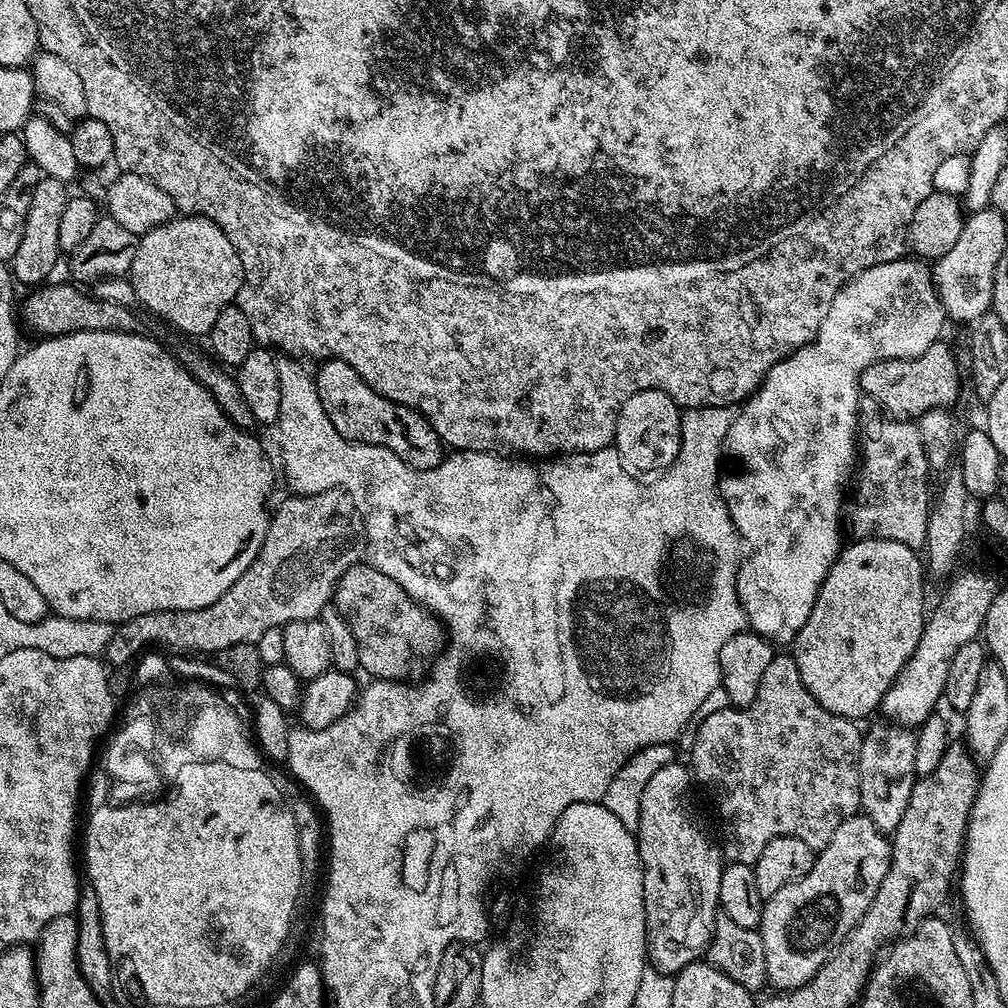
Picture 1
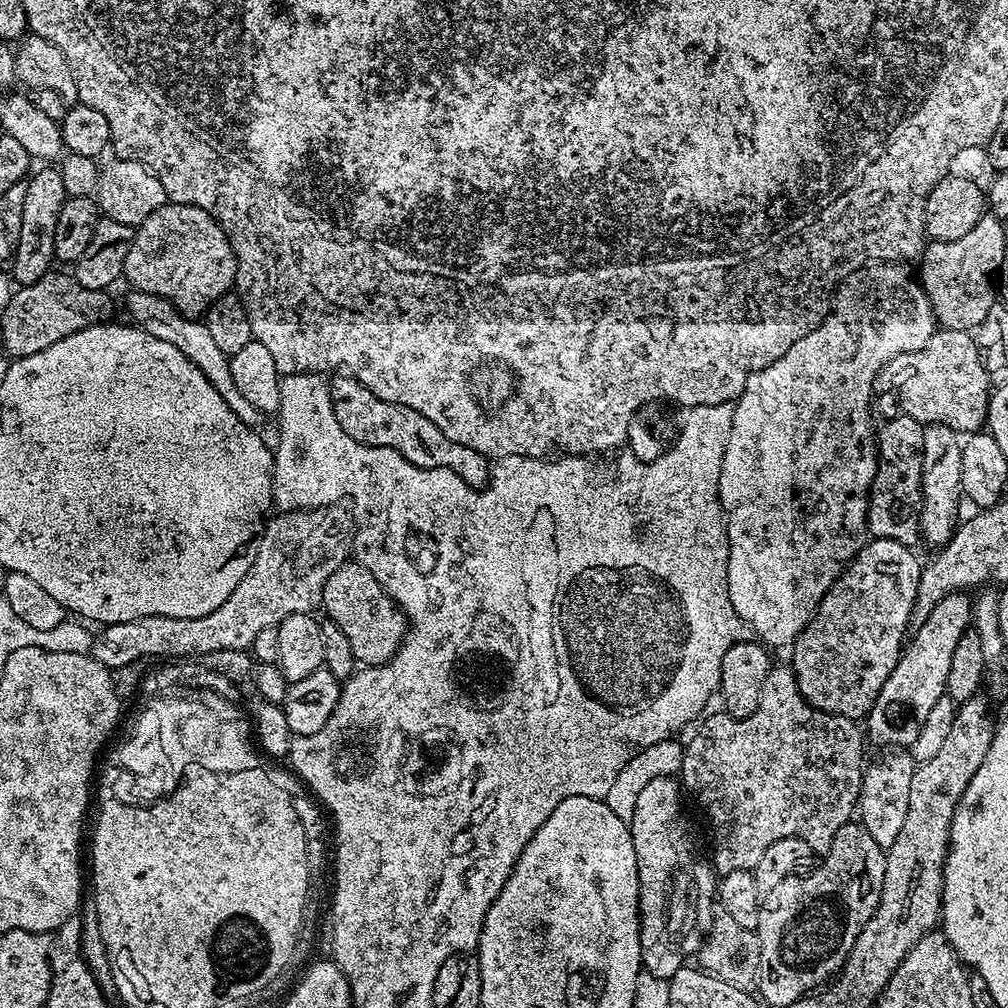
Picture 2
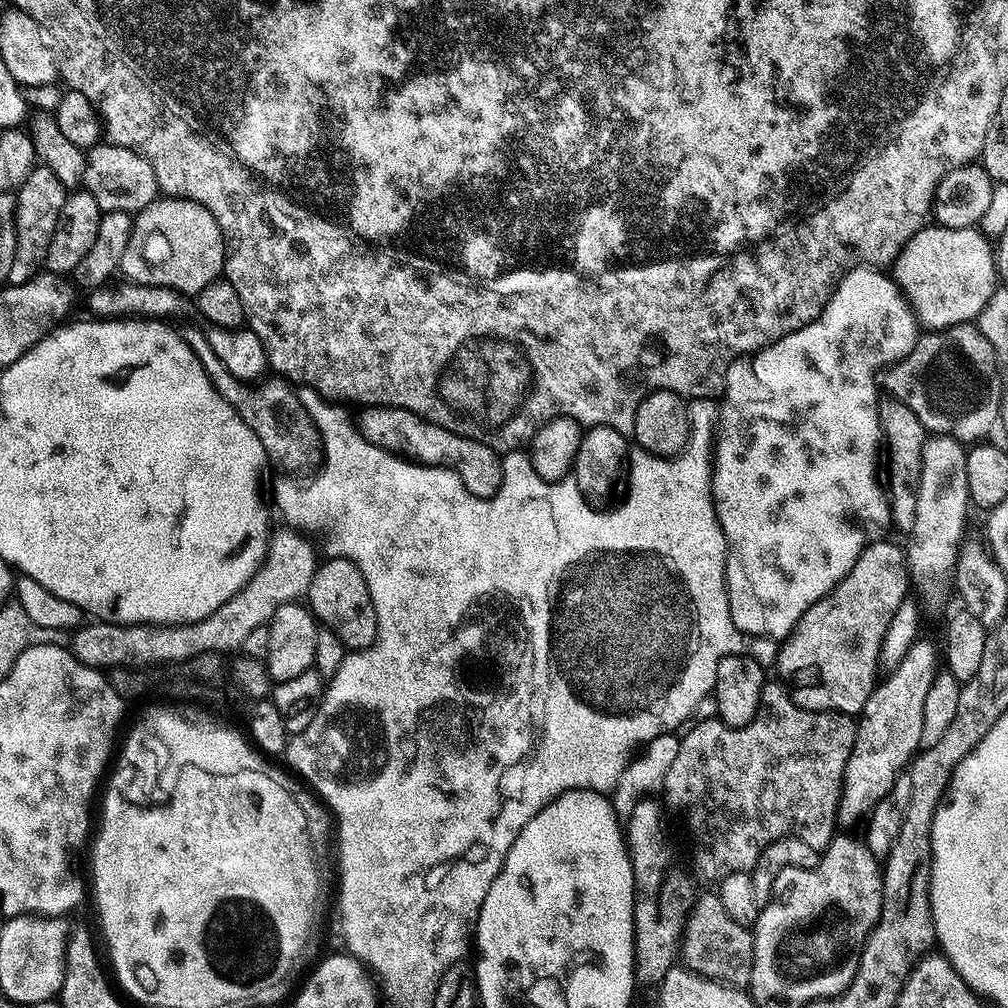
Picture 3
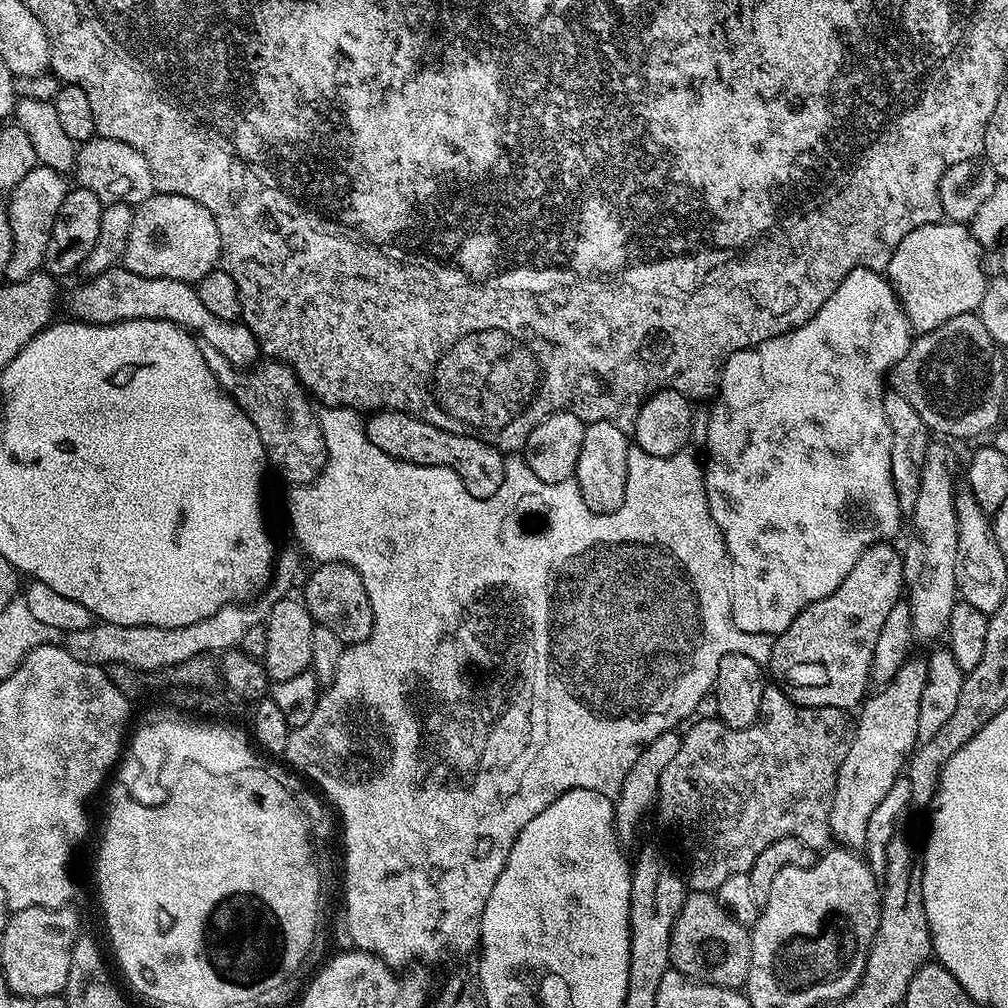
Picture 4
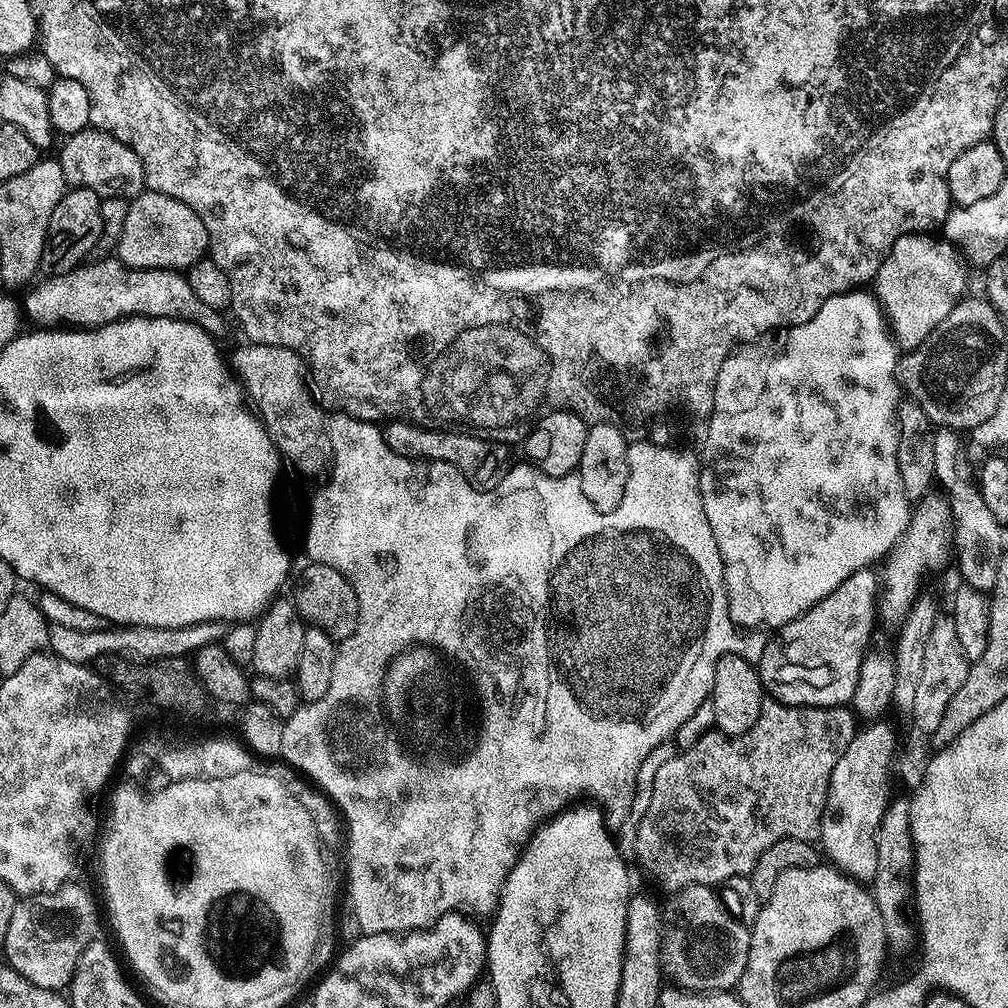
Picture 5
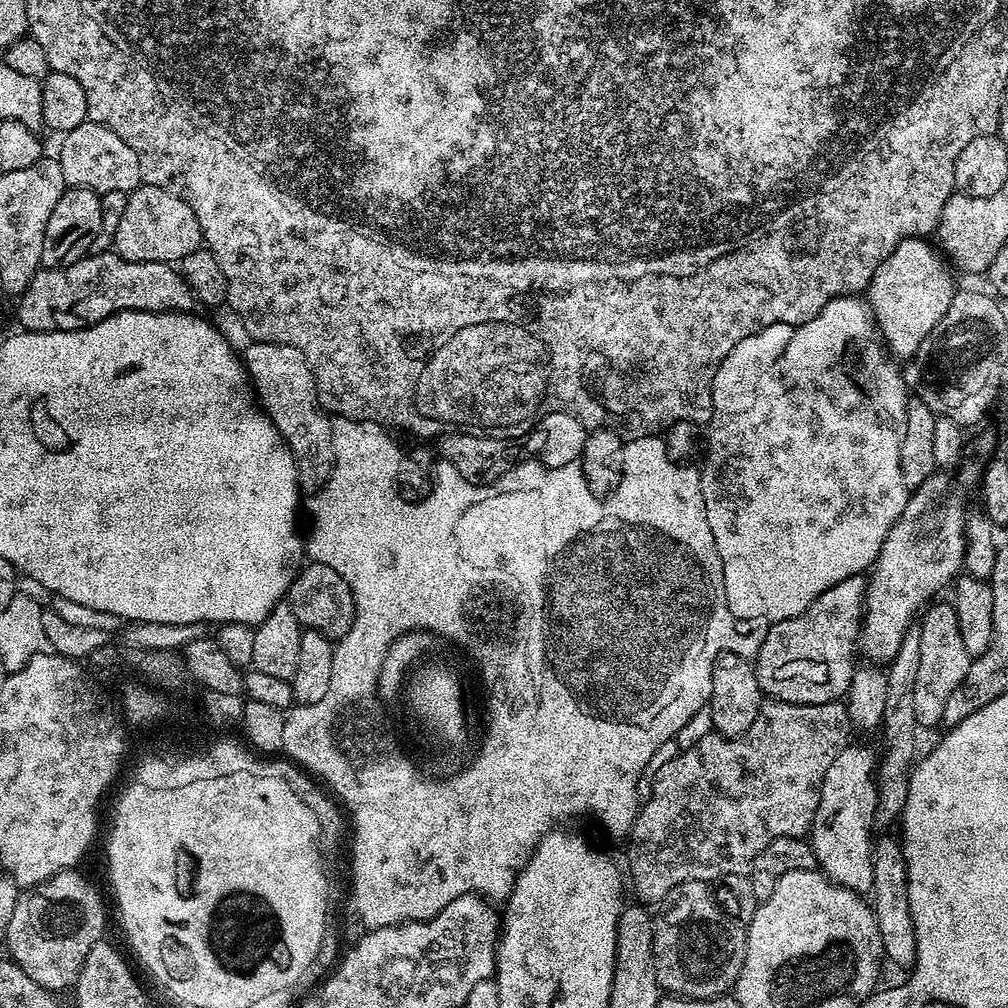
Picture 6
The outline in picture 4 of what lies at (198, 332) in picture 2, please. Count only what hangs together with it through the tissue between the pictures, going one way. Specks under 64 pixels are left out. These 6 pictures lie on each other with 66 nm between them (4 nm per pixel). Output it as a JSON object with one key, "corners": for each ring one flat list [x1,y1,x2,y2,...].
{"corners":[[201,343,200,349,214,378,218,378,224,391,231,395,236,405,246,414,246,418,254,422,254,430,258,430,258,438,262,438,267,463,271,467,273,464,289,480,289,485,313,484,324,470,328,451,322,438,317,409,312,409,313,401,295,372,288,365,271,358,247,370,237,370,230,362,226,362,226,358,222,358,222,354,218,354,218,350,214,350,214,346]]}

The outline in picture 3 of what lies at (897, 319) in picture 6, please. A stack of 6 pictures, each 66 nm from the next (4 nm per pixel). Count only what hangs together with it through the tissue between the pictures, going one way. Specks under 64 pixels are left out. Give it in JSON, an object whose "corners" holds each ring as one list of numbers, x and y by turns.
{"corners":[[925,226,918,229,914,238,910,238,910,242,897,254,890,272,905,299,911,304,917,321,928,330,953,328,955,324,967,324,975,321,986,306,986,302,990,302,990,298,996,293,998,287,994,244,979,227]]}

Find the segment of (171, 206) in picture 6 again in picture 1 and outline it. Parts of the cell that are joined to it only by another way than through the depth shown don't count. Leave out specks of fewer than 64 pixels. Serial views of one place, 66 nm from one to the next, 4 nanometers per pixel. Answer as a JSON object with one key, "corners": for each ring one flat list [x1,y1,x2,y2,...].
{"corners":[[180,214,139,237,130,279,134,294,156,316,188,336,207,337,226,305,239,297,244,267,234,242,212,220]]}

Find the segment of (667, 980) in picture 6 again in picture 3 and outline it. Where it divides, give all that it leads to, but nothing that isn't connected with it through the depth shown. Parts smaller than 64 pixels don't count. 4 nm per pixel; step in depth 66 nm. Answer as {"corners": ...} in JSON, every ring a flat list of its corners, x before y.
{"corners":[[715,891,697,895,688,923,684,926,682,960,689,970,705,976,708,980,718,980,731,988,747,989,752,983,752,963,754,962,753,933,742,927,722,906]]}

